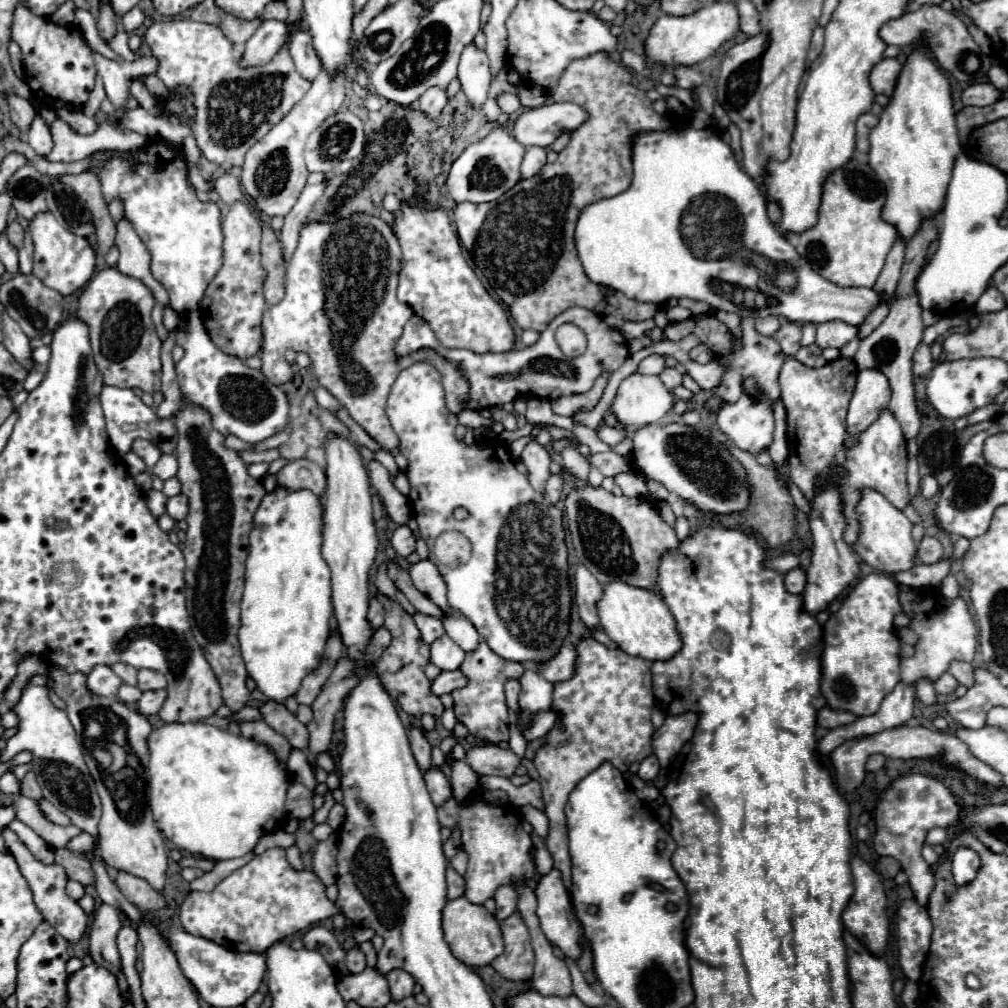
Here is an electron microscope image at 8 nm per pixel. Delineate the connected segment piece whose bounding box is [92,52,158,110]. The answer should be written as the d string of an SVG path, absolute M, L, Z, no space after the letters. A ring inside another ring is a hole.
M92 52L98 76L104 80L104 88L112 104L122 110L128 100L128 80L130 78L144 78L148 74L154 74L158 70L158 58L156 56L142 56L134 62L114 62L104 58L98 52Z

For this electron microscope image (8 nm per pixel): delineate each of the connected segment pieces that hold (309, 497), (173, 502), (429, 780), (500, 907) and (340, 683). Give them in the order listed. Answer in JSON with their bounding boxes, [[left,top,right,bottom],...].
[[238,486,332,702],[166,494,188,520],[424,768,452,806],[494,886,518,920],[306,658,356,764]]

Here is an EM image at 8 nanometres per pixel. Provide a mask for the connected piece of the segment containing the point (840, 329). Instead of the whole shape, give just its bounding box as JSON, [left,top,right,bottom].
[816,322,858,348]

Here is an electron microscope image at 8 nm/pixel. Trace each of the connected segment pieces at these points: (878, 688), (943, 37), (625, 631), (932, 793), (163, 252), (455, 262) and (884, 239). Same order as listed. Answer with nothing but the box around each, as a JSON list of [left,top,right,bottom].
[[822,572,900,716],[880,6,990,82],[596,582,682,660],[874,774,958,906],[92,138,222,314],[394,202,514,352],[790,158,898,288]]

